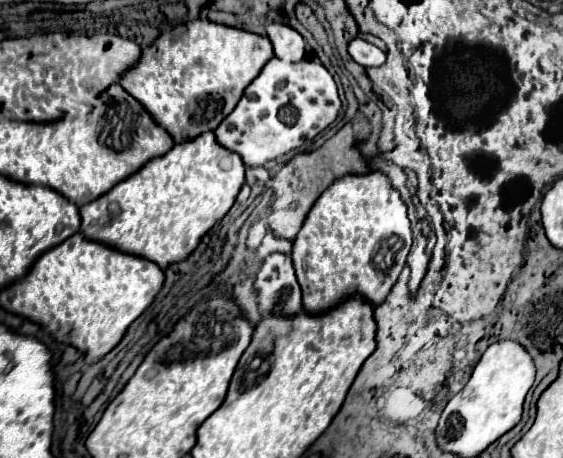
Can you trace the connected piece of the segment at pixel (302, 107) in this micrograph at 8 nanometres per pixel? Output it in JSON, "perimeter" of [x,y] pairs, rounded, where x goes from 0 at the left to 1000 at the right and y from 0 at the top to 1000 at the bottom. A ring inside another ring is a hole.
{"perimeter":[[[480,50],[472,76],[487,98],[490,124],[476,133],[462,155],[462,168],[440,186],[426,229],[419,229],[419,247],[409,247],[380,286],[387,312],[419,330],[444,365],[462,365],[519,325],[529,325],[544,303],[561,299],[575,277],[583,277],[604,242],[600,194],[590,164],[572,138],[536,129],[536,76],[501,50]]]}

